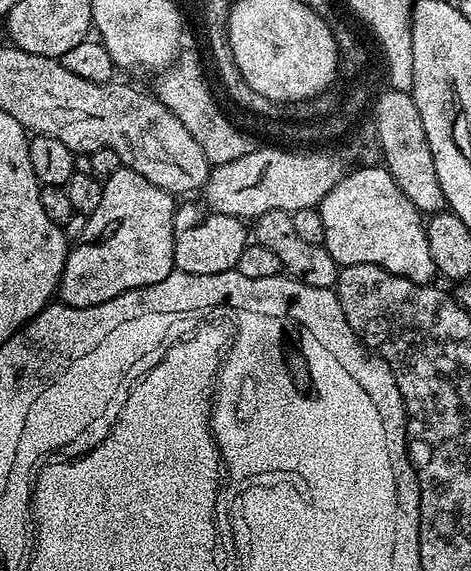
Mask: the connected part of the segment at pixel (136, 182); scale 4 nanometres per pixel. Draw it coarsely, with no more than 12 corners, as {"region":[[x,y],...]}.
{"region":[[124,166],[57,299],[100,306],[175,271],[174,200]]}

